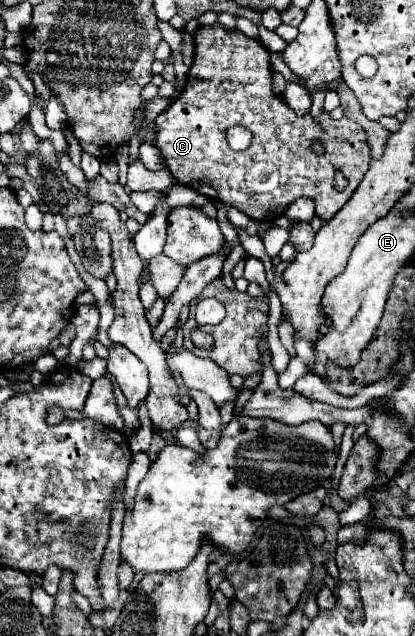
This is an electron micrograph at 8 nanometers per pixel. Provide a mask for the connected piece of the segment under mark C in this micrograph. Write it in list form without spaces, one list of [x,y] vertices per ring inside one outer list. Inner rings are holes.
[[[213,23],[201,25],[193,35],[193,43],[195,57],[187,73],[185,89],[181,91],[177,101],[155,119],[155,147],[159,147],[165,169],[171,173],[171,177],[213,201],[221,201],[229,207],[245,211],[255,221],[277,219],[289,207],[289,203],[299,197],[313,199],[317,217],[329,221],[355,193],[357,185],[369,169],[371,157],[365,131],[347,117],[339,121],[331,119],[329,111],[325,109],[321,111],[319,119],[315,119],[311,113],[303,117],[295,115],[287,101],[273,93],[273,69],[269,63],[269,49],[259,39],[251,39],[239,29],[229,31],[221,23]],[[233,125],[243,125],[253,133],[253,143],[249,149],[239,153],[229,149],[225,129]],[[313,139],[323,141],[325,155],[315,155],[311,151]],[[335,171],[341,171],[349,179],[349,185],[343,193],[337,193],[333,189]]]

